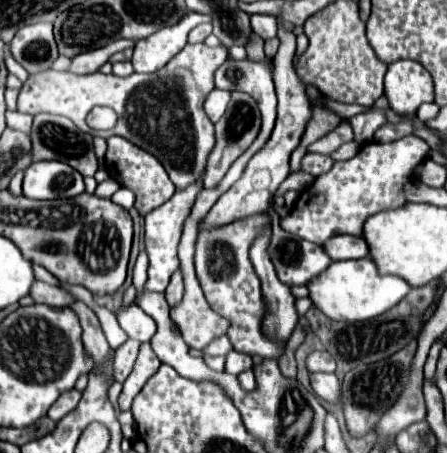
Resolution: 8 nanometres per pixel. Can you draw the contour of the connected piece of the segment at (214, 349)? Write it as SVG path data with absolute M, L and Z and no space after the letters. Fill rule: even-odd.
M227 336L217 338L217 342L211 342L211 346L205 348L205 352L211 356L225 356L225 354L229 354L229 350L233 350L233 344L229 342Z

